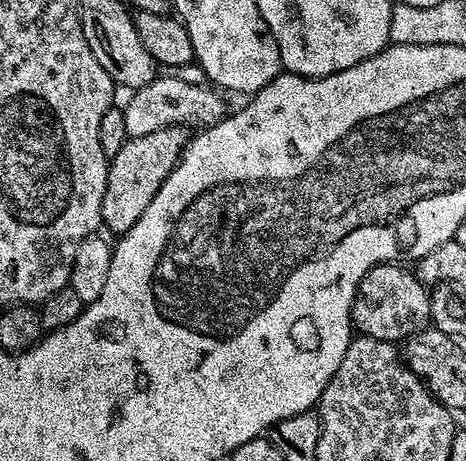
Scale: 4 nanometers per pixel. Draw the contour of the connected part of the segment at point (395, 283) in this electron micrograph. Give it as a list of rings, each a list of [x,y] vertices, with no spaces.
[[[402,264],[374,266],[366,273],[364,280],[360,280],[350,309],[353,329],[359,335],[402,344],[431,325],[431,291],[419,281],[415,273],[410,271],[409,274],[406,268]]]

